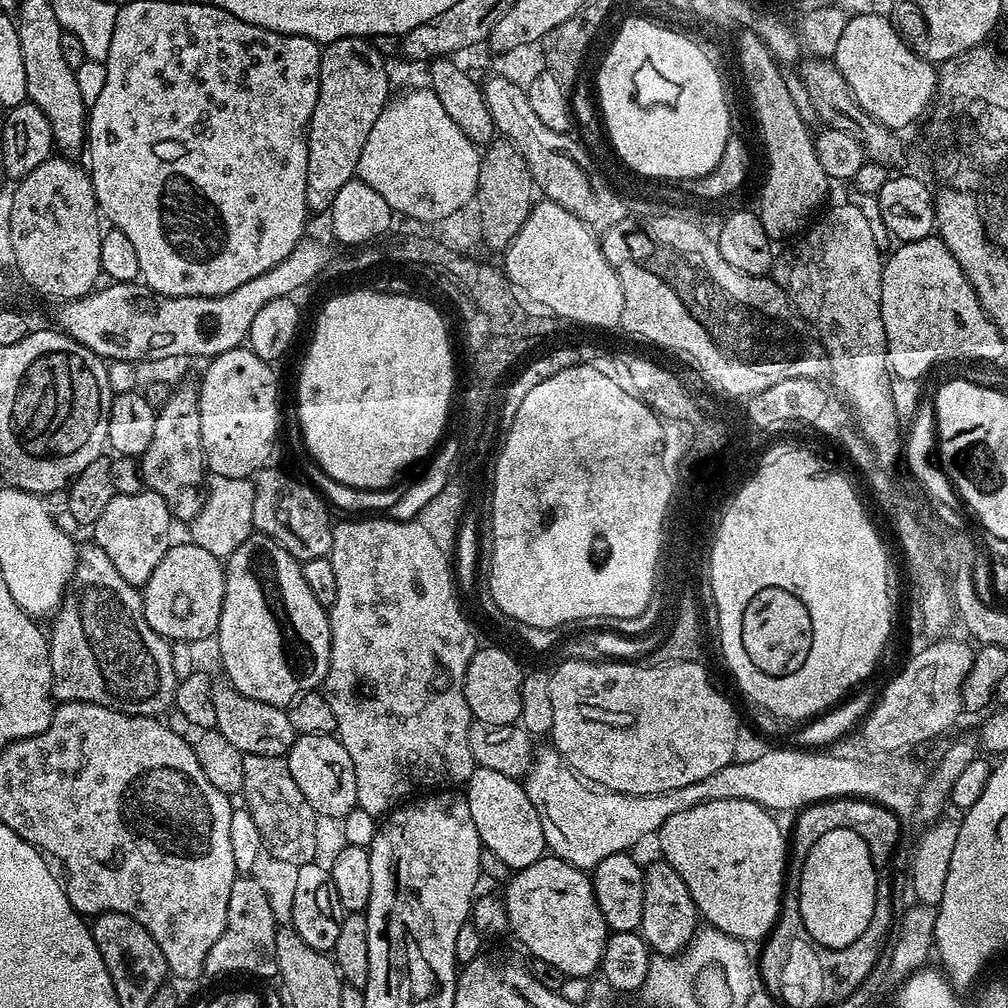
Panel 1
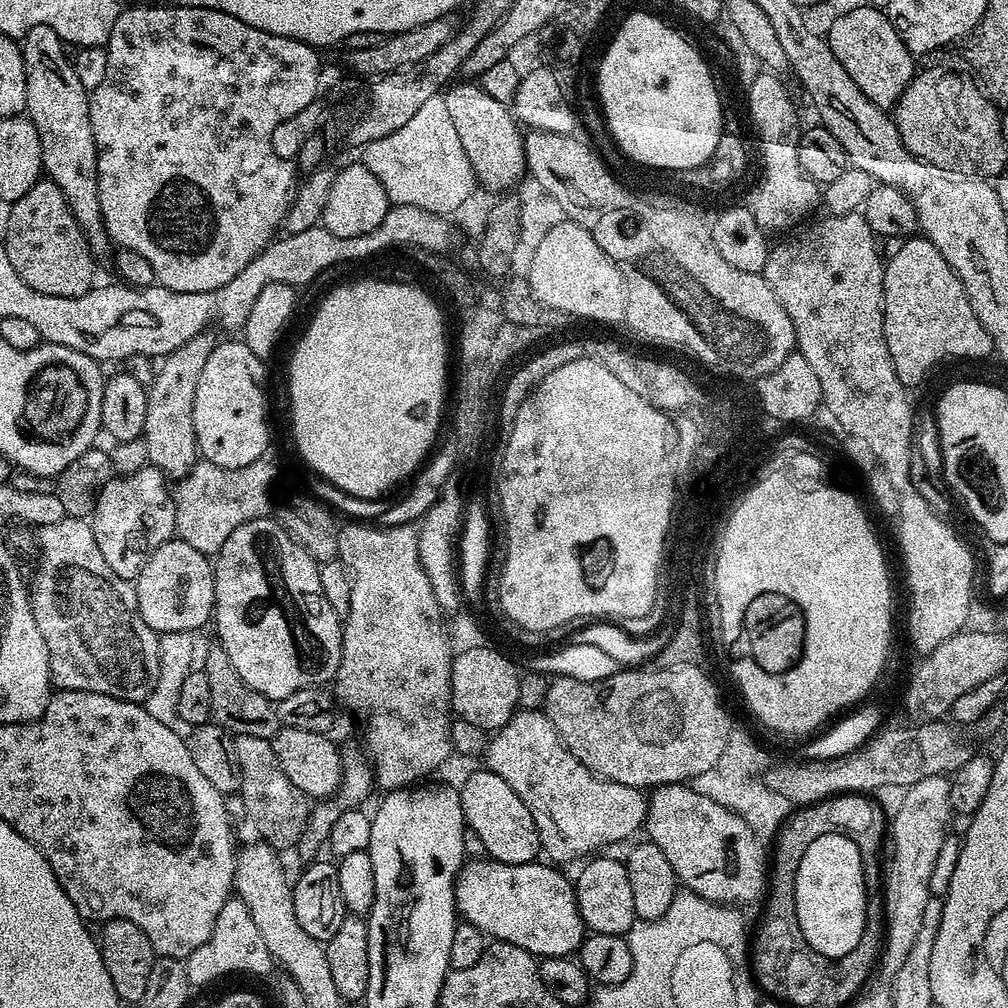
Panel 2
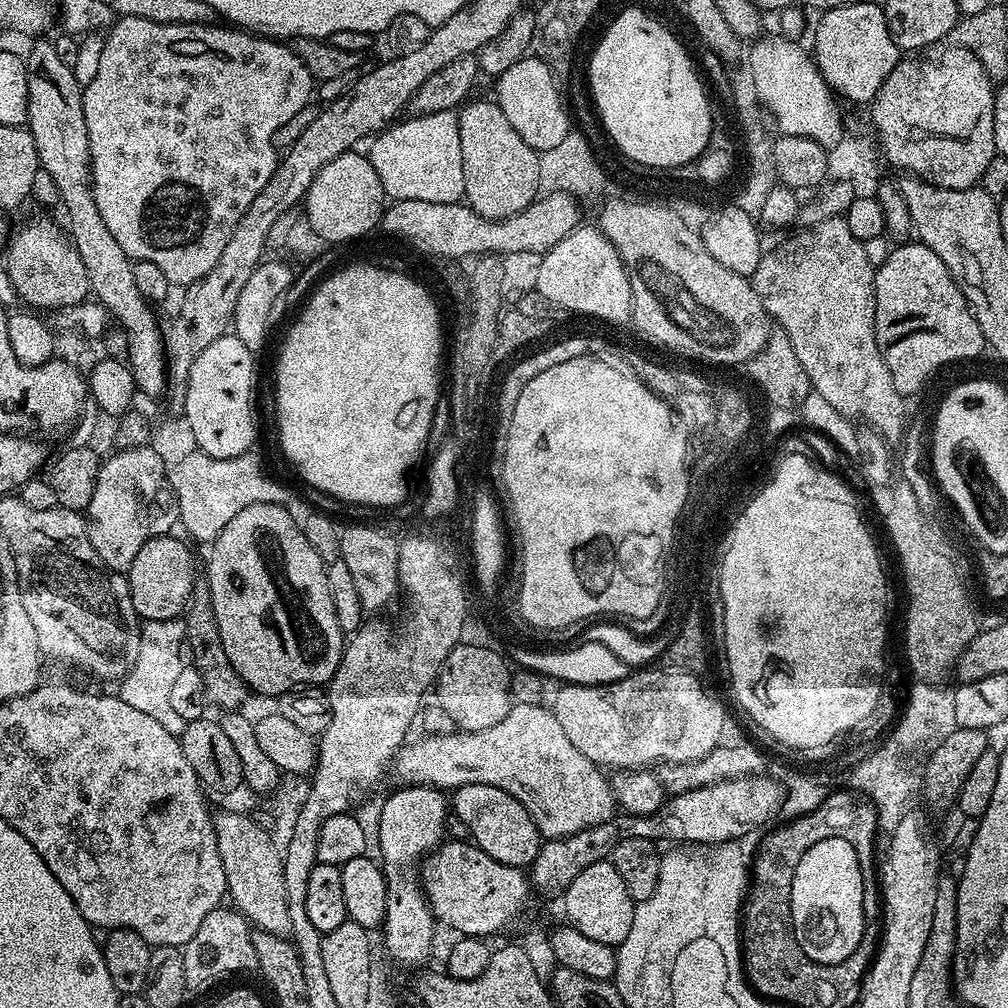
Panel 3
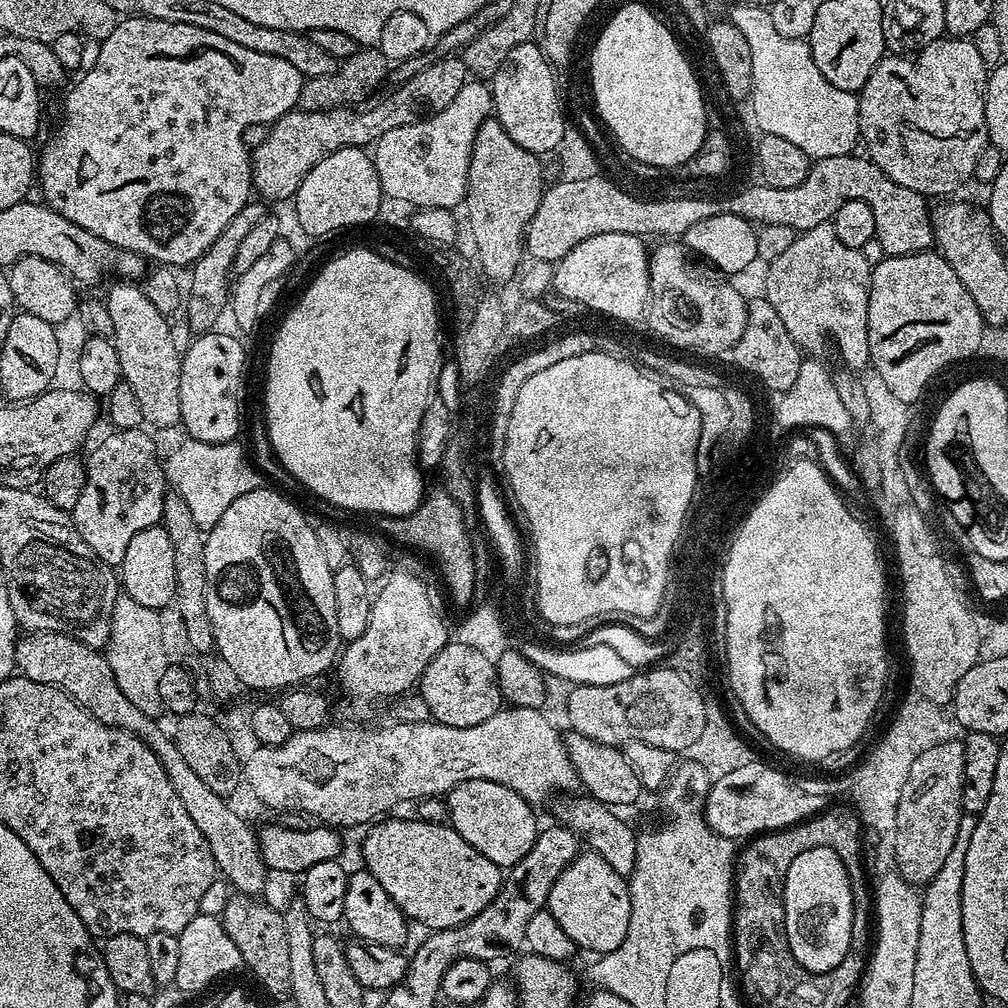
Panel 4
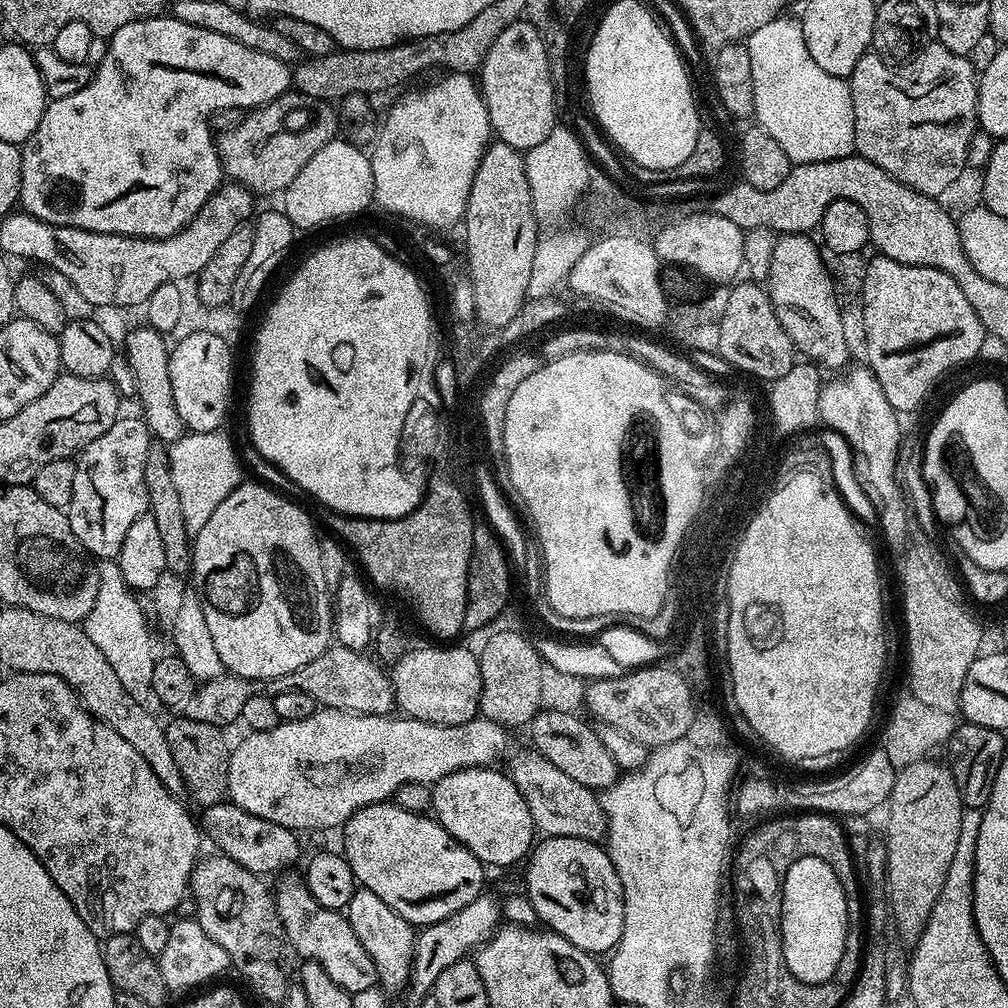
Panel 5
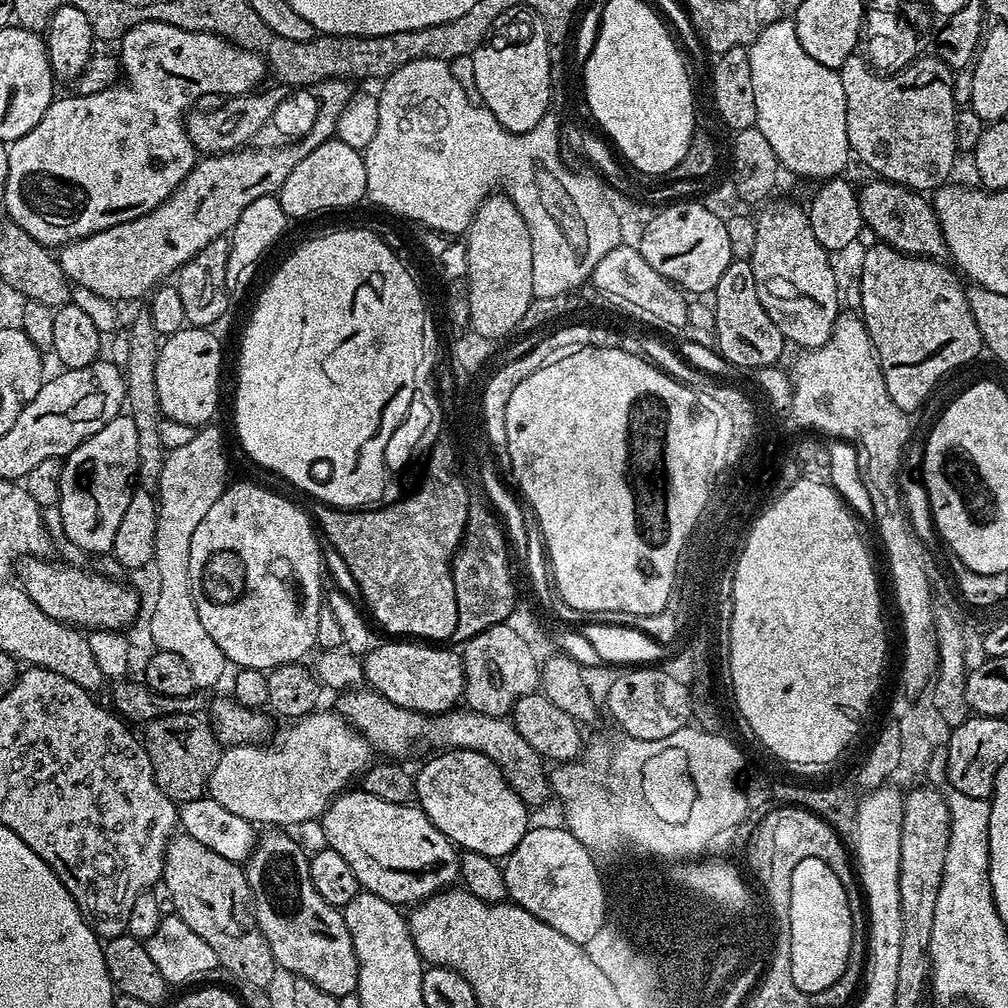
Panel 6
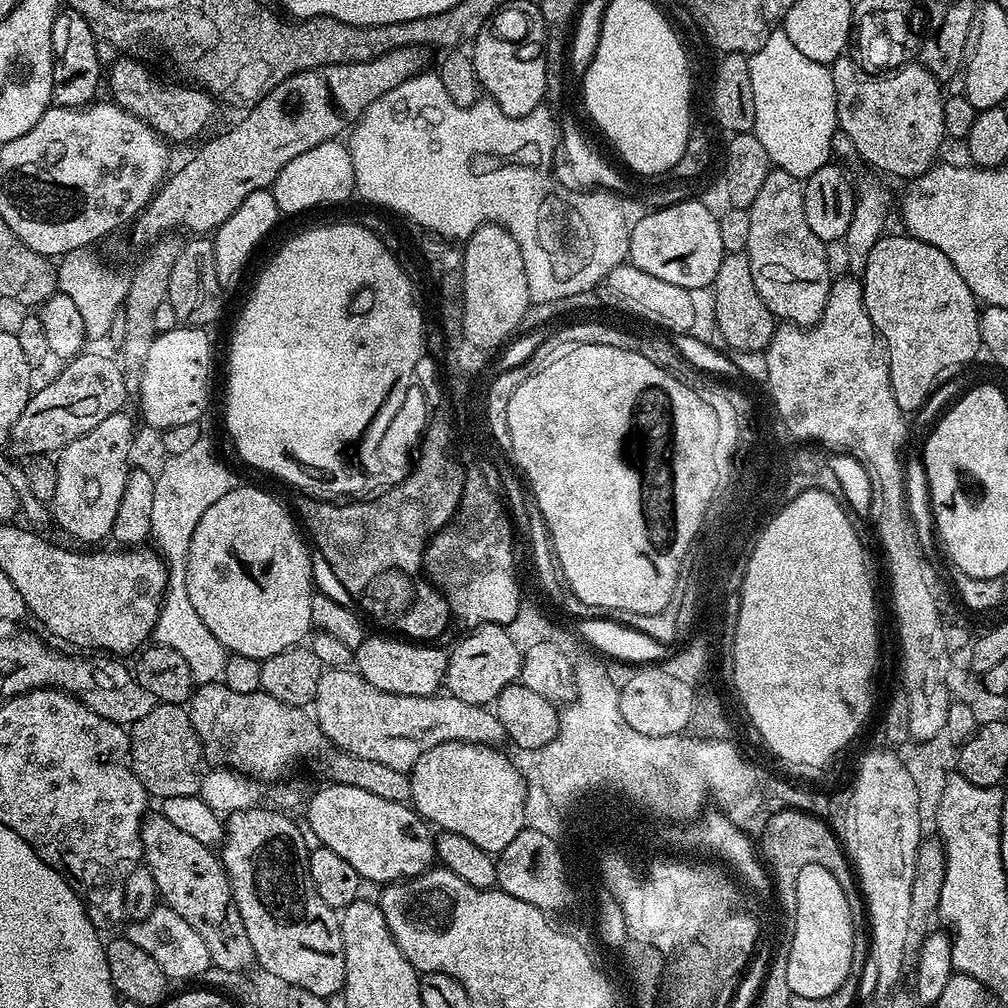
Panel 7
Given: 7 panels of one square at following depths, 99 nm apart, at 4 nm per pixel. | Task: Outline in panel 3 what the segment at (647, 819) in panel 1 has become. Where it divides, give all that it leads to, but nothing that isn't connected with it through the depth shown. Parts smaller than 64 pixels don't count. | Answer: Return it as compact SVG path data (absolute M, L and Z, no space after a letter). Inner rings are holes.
M513 703L510 714L506 714L502 722L489 726L487 730L452 730L449 736L428 736L425 740L416 740L410 744L401 747L394 760L394 768L396 764L401 785L427 784L429 788L441 790L455 790L464 784L498 786L506 790L506 794L522 802L522 806L536 824L536 829L544 838L569 836L595 824L607 824L613 819L618 808L612 796L609 777L602 771L601 765L586 758L586 754L582 754L582 750L578 750L578 746L574 746L574 742L566 738L551 707L544 704Z

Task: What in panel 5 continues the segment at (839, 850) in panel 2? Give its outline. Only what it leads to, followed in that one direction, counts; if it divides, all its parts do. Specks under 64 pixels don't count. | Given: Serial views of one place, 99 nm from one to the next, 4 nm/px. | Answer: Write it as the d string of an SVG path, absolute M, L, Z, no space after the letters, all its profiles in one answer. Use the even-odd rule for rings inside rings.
M817 856L798 858L798 862L794 862L790 870L786 870L782 886L780 916L782 955L790 973L804 983L822 984L833 979L840 971L840 963L846 950L847 918L848 894L828 861Z

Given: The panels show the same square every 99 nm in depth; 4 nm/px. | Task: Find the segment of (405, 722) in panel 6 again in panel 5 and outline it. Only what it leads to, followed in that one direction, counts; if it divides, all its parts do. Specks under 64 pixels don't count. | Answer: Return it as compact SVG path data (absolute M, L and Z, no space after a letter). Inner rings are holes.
M529 750L518 753L512 760L510 775L526 806L530 806L530 818L536 824L537 833L545 837L582 838L597 842L605 839L608 820L597 793L570 778L565 771L558 770L557 766L539 752Z

